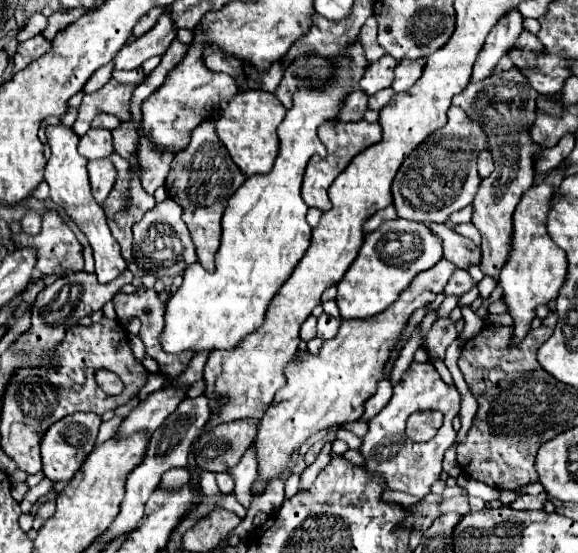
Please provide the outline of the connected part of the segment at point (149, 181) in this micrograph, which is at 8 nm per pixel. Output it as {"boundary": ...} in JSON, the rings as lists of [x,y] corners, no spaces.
{"boundary":[[[138,128],[138,136],[140,136],[138,138],[138,152],[140,152],[138,164],[142,166],[140,180],[142,180],[142,186],[146,188],[146,192],[154,194],[154,190],[164,184],[164,180],[170,172],[172,158],[176,154],[158,154],[158,150],[150,150],[150,142],[146,142],[146,138],[142,138],[142,128]]]}

